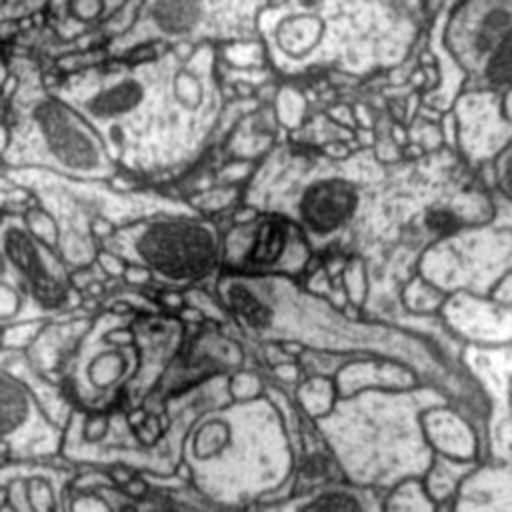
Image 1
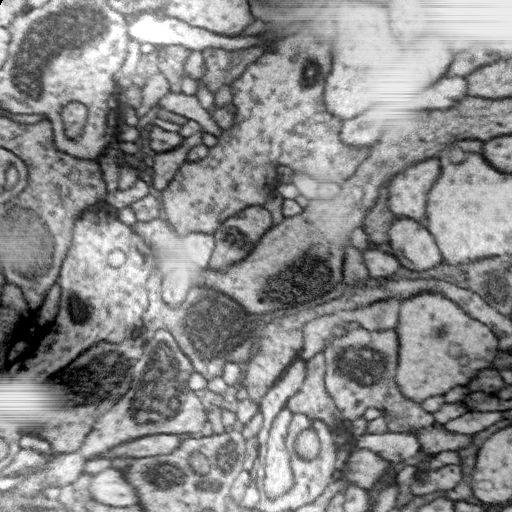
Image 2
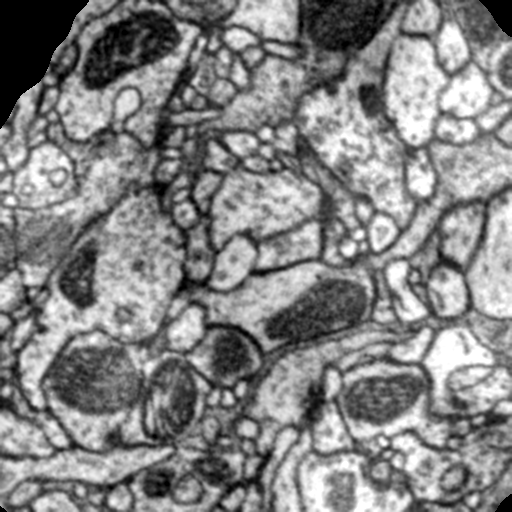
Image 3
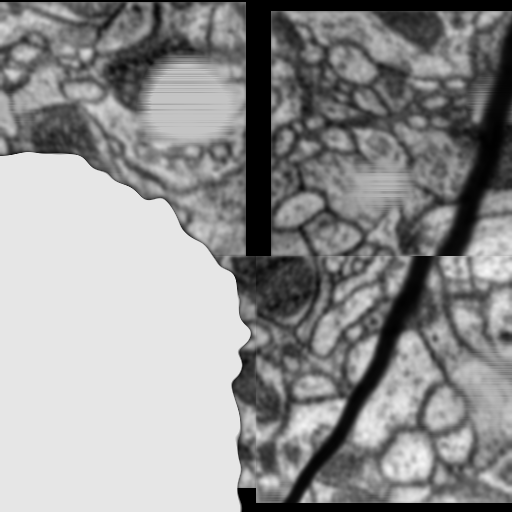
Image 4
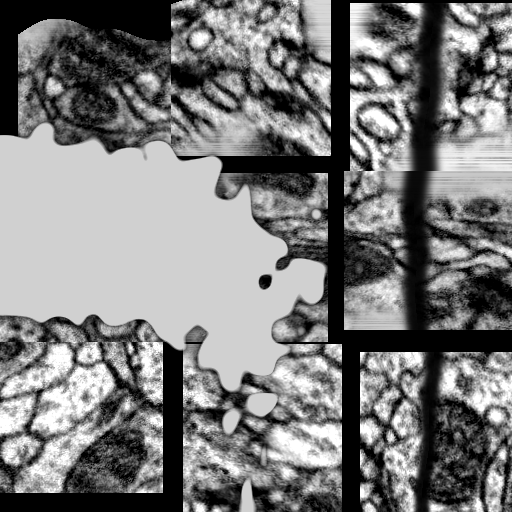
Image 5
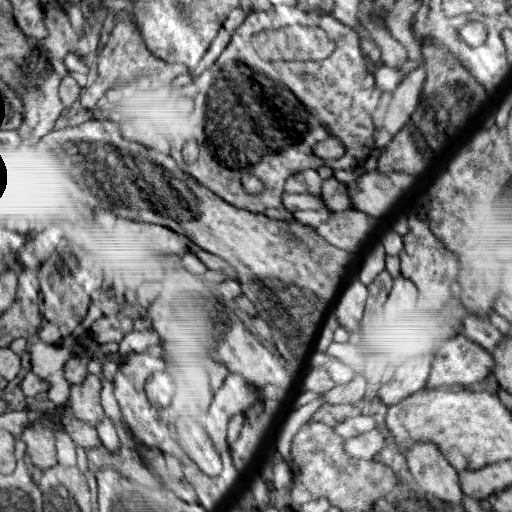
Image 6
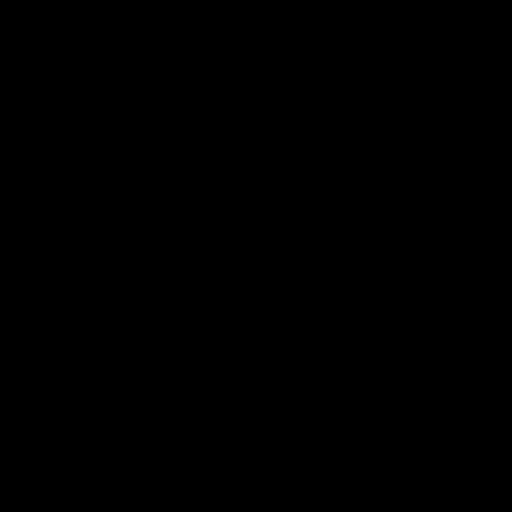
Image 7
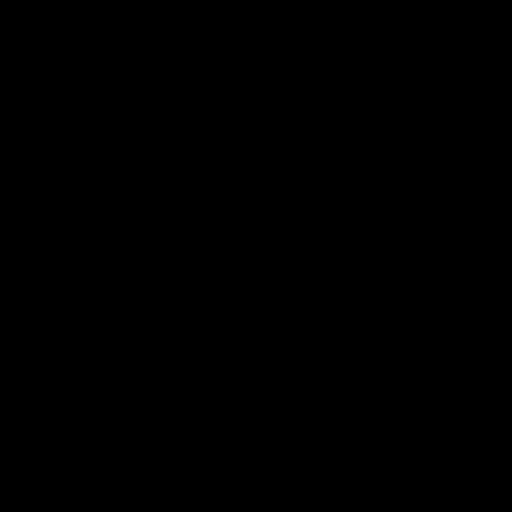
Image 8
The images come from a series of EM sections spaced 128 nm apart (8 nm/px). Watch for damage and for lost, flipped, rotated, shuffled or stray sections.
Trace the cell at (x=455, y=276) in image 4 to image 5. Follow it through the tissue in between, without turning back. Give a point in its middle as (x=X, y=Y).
(x=89, y=350)

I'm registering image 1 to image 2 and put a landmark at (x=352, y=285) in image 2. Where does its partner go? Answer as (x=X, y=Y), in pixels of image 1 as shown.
(x=267, y=349)

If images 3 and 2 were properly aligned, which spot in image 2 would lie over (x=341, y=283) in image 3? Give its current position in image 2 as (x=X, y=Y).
(x=300, y=249)

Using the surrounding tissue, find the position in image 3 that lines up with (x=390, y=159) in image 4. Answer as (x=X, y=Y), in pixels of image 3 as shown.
(x=250, y=140)

